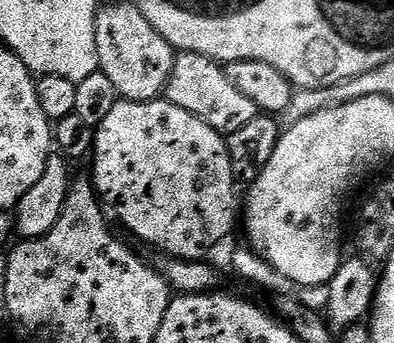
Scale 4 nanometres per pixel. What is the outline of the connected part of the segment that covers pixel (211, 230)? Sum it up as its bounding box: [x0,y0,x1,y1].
[91,100,239,261]

